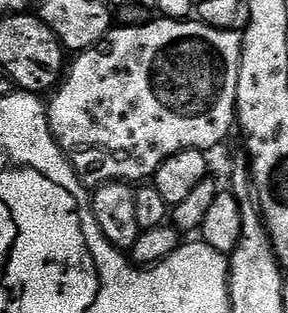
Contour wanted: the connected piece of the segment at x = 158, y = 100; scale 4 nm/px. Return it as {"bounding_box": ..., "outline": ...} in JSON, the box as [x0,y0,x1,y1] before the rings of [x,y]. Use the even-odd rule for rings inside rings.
{"bounding_box":[48,19,241,187],"outline":[[[197,19],[157,20],[127,29],[115,27],[100,44],[77,54],[55,97],[48,101],[50,129],[87,186],[97,187],[107,181],[145,182],[153,178],[164,159],[185,149],[211,151],[229,135],[230,128],[235,128],[241,32],[208,27]]]}

